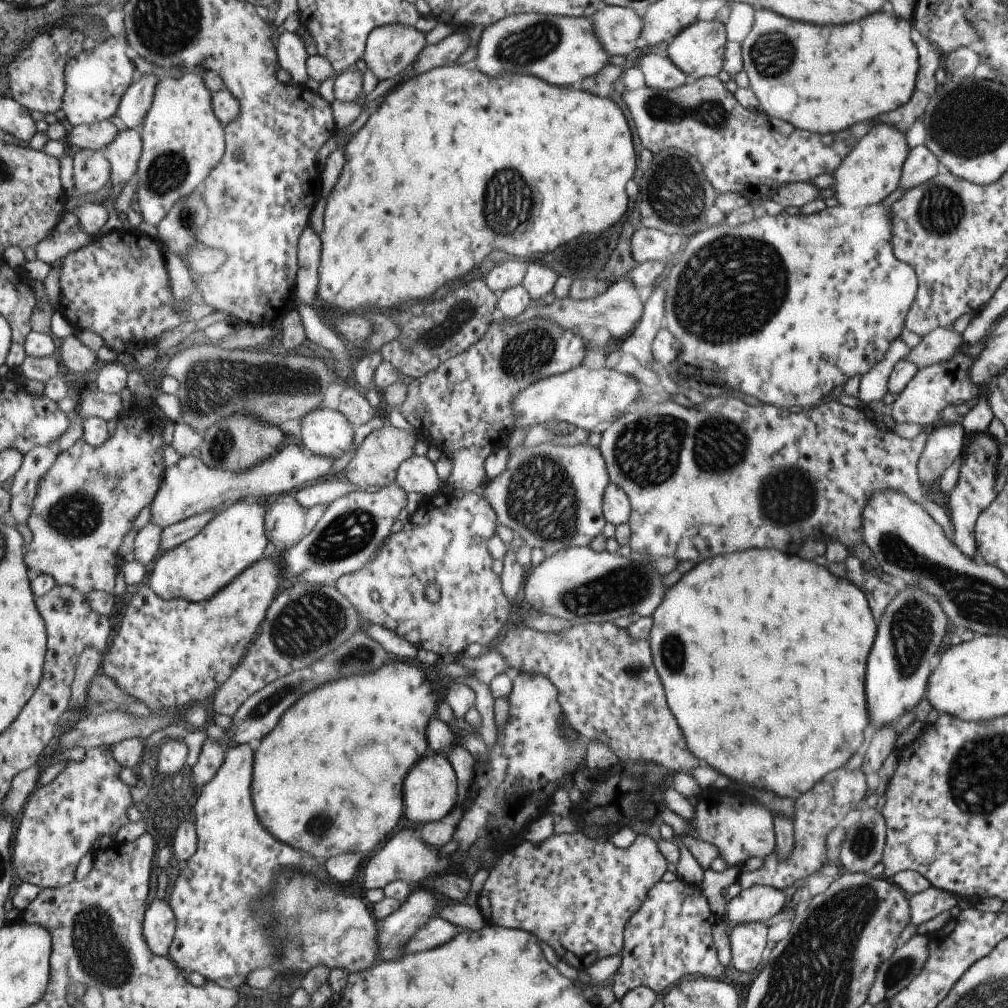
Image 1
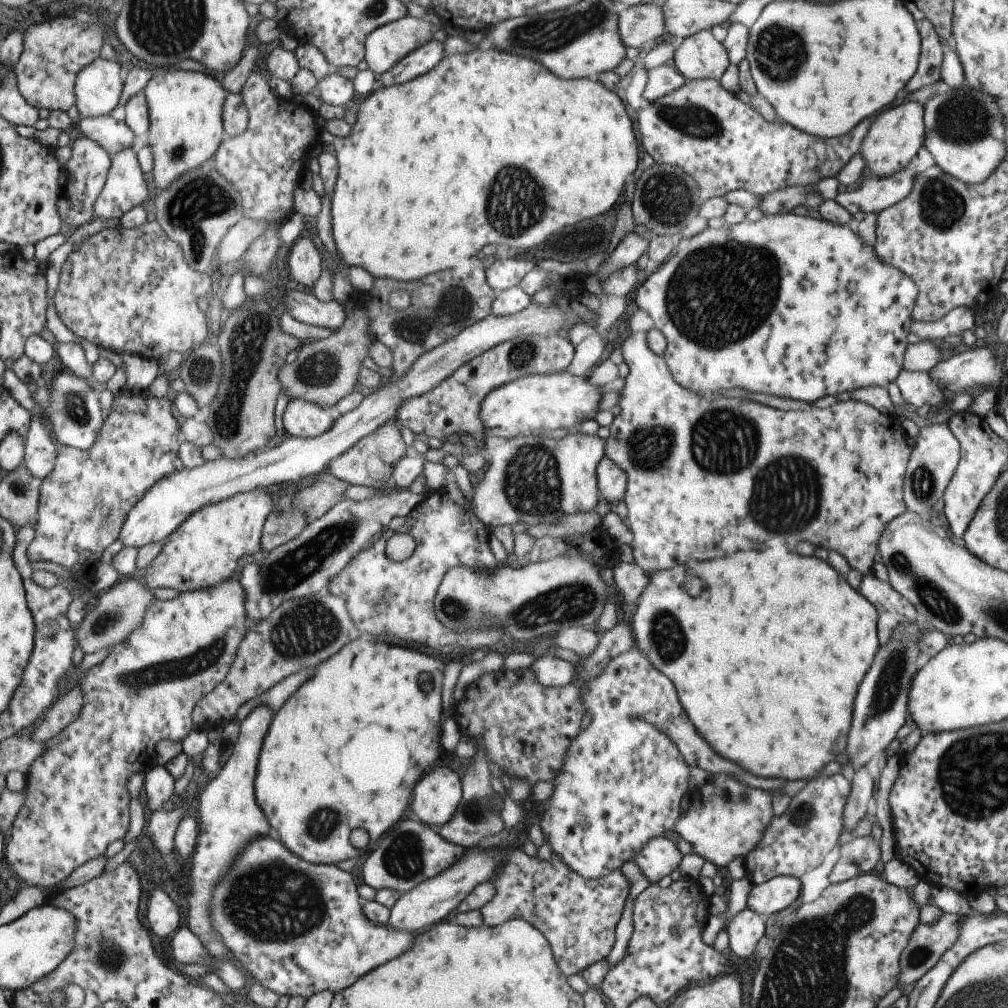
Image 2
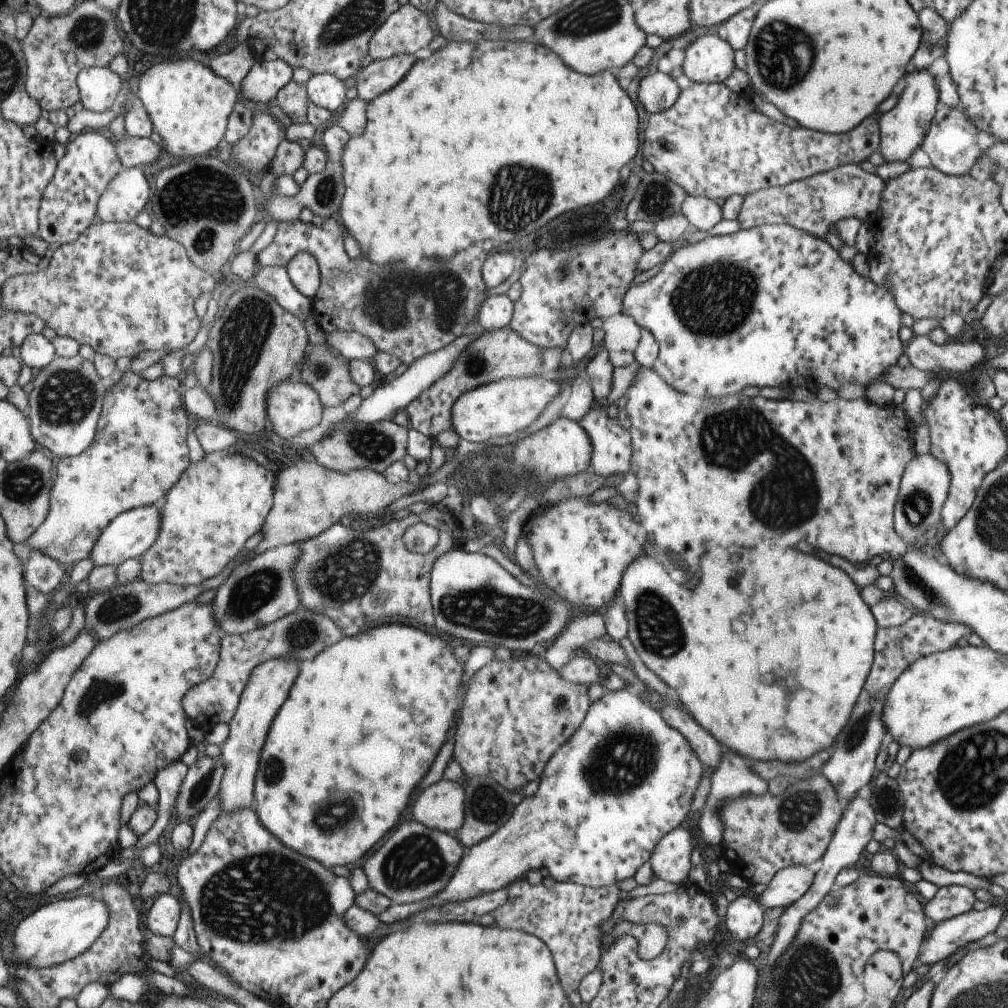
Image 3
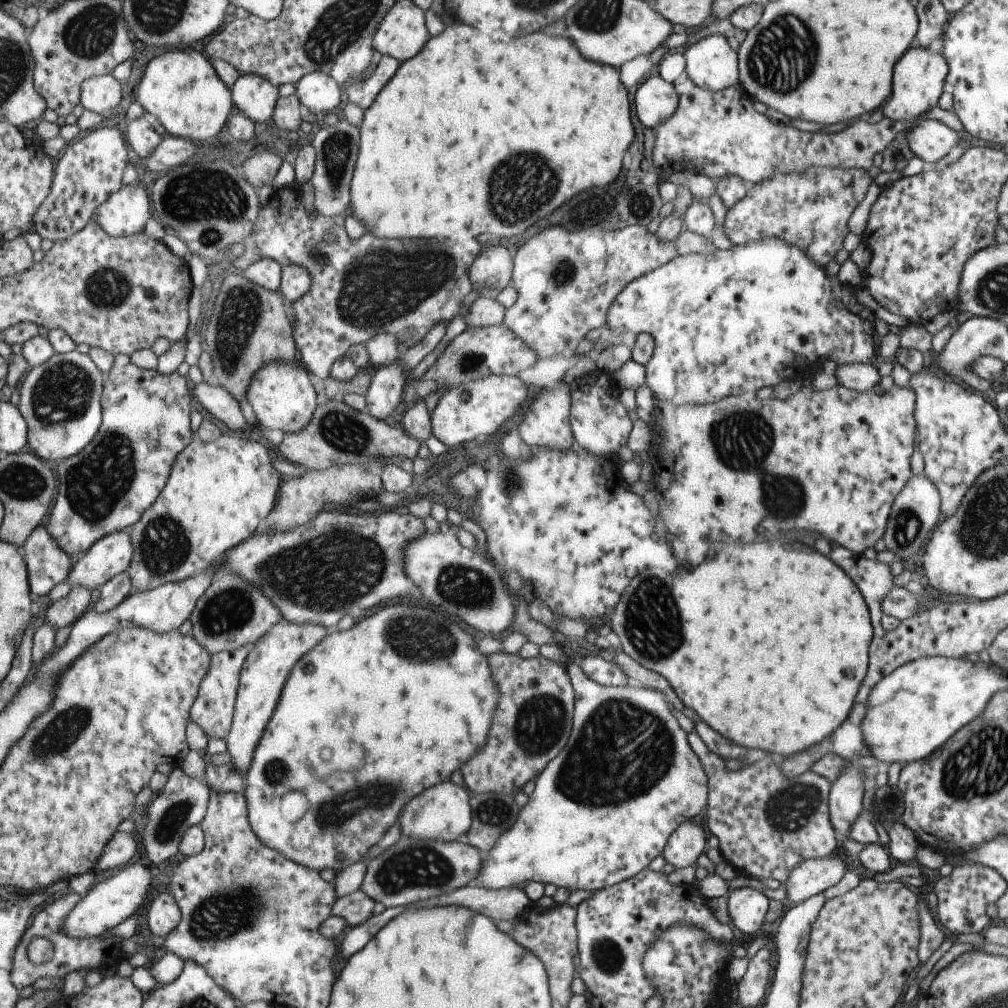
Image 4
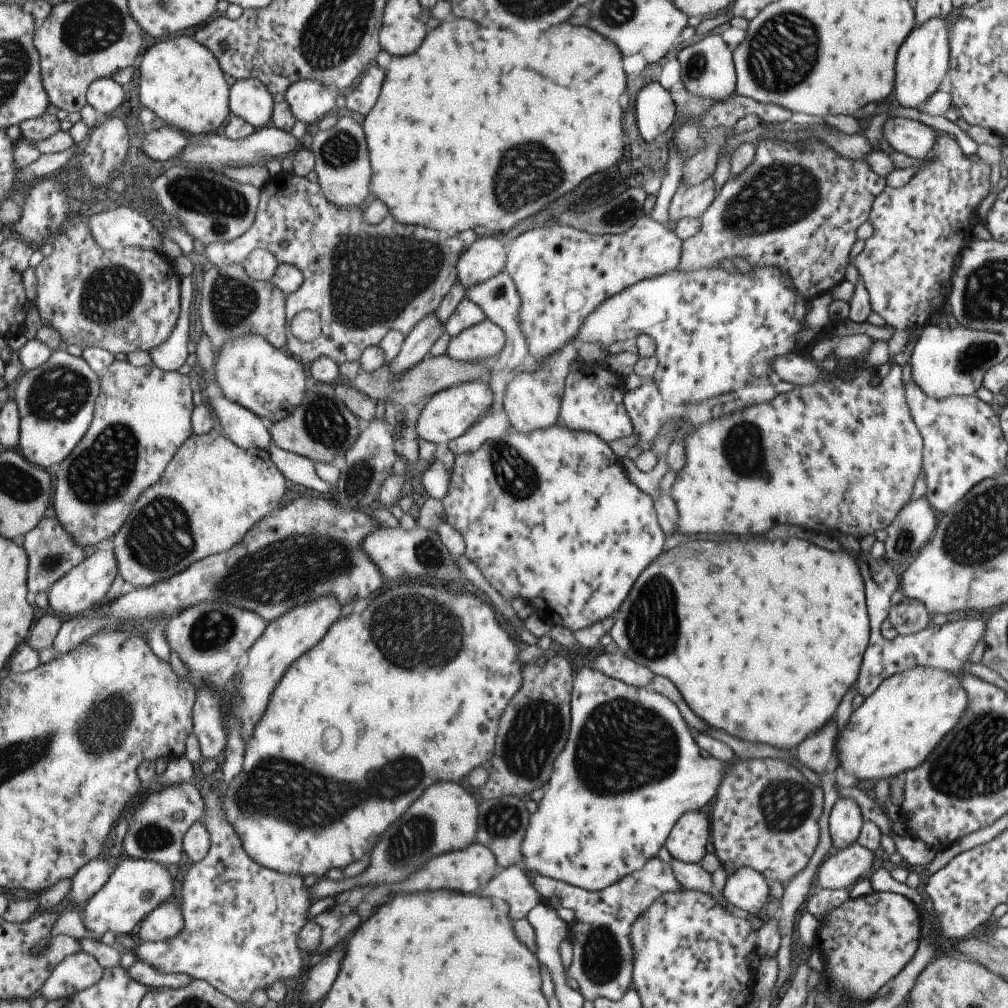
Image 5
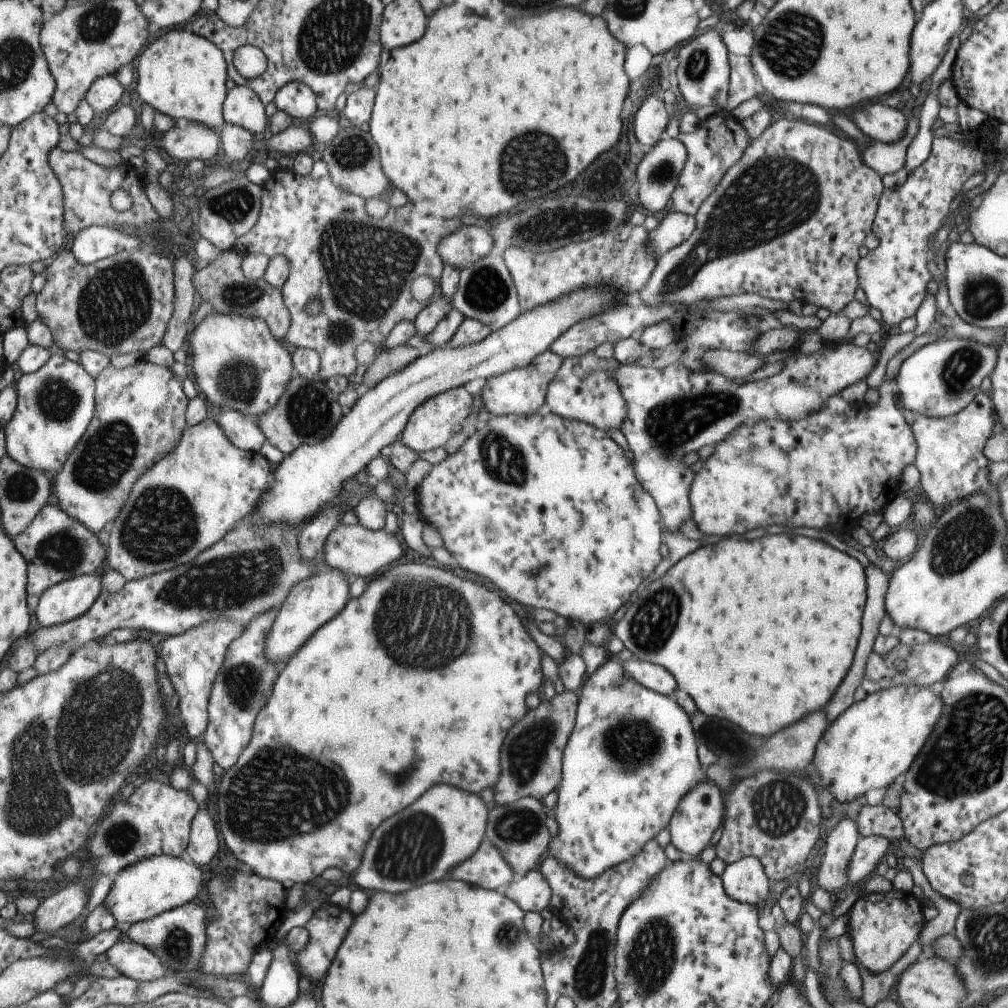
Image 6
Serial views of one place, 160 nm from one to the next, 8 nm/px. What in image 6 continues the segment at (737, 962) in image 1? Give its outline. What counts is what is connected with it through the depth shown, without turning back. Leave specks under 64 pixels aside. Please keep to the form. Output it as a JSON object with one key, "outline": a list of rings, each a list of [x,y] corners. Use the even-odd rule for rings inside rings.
{"outline":[[[752,856],[727,863],[719,877],[725,894],[742,903],[759,904],[767,899],[770,892],[763,867]]]}

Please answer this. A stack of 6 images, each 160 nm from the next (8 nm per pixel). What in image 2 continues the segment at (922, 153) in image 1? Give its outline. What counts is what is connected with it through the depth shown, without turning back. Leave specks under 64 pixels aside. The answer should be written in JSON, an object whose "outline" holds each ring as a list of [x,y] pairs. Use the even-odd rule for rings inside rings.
{"outline":[[[909,167],[907,169],[899,170],[888,177],[873,177],[867,176],[861,186],[856,190],[843,190],[835,195],[834,201],[843,207],[849,214],[855,214],[856,211],[861,210],[865,214],[877,214],[885,207],[899,202],[911,190],[912,176],[915,174]]]}

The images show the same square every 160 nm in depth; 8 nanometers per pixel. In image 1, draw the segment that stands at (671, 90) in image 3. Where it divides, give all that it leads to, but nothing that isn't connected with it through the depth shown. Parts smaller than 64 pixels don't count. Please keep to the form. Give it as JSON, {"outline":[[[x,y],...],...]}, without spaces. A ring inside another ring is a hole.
{"outline":[[[653,52],[639,58],[644,85],[660,91],[679,88],[687,81],[685,76],[668,58],[661,58]]]}

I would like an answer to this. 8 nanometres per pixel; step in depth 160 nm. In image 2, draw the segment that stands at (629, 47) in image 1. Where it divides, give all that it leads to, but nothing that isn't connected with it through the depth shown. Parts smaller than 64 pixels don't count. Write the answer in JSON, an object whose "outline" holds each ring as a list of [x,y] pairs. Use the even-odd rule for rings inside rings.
{"outline":[[[660,4],[633,5],[618,14],[618,33],[626,47],[639,49],[647,40],[664,38],[665,30]]]}

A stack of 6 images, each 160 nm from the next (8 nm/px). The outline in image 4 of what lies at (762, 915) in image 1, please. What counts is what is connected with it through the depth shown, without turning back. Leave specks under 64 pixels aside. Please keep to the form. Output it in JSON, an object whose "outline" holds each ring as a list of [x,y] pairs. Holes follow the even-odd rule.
{"outline":[[[841,852],[816,859],[807,859],[793,867],[785,880],[786,905],[806,901],[839,882],[845,874]]]}

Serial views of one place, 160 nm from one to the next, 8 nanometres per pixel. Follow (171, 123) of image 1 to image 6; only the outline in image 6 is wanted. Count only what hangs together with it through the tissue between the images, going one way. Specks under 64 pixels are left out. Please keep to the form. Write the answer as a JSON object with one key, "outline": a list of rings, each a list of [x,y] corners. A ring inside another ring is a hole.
{"outline":[[[169,30],[155,36],[153,42],[145,46],[138,60],[138,83],[136,90],[143,103],[154,108],[176,123],[197,123],[215,129],[224,123],[222,119],[222,102],[226,93],[226,66],[221,50],[210,40],[196,35],[193,31]]]}

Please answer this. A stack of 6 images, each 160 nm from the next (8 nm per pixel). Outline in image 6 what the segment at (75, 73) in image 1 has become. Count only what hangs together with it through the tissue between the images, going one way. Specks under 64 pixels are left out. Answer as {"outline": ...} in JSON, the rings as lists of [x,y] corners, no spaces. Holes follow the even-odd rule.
{"outline":[[[107,75],[93,83],[86,99],[97,114],[103,114],[115,108],[121,98],[123,98],[123,82],[116,75]]]}

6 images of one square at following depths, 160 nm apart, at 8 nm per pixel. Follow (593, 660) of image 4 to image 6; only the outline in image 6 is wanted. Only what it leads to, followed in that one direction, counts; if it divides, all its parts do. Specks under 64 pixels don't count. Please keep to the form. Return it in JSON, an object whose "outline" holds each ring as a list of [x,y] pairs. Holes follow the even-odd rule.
{"outline":[[[632,658],[629,661],[619,661],[619,664],[637,684],[653,692],[673,697],[674,692],[678,688],[674,676],[662,666],[637,658]]]}

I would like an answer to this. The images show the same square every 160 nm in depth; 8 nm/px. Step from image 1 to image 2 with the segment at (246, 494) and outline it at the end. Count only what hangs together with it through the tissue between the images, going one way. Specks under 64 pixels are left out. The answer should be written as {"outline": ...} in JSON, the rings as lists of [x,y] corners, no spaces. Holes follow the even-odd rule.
{"outline":[[[529,304],[523,310],[510,314],[507,316],[487,315],[484,319],[477,321],[476,323],[470,324],[467,328],[464,328],[459,334],[451,337],[447,341],[443,341],[441,344],[434,346],[431,350],[421,353],[412,365],[406,370],[406,374],[402,377],[387,379],[383,381],[380,387],[377,387],[374,391],[366,397],[363,397],[361,402],[356,408],[340,414],[335,414],[335,420],[332,425],[321,434],[318,434],[313,438],[301,438],[301,437],[287,437],[285,440],[279,443],[271,449],[263,449],[254,453],[249,453],[246,458],[225,458],[219,460],[207,461],[198,467],[186,469],[182,467],[178,471],[169,473],[167,477],[160,478],[147,492],[141,497],[140,502],[131,510],[128,514],[127,521],[124,522],[123,529],[121,529],[118,540],[125,547],[132,547],[140,549],[142,546],[148,545],[149,543],[164,541],[168,534],[171,534],[173,530],[179,528],[189,516],[192,516],[197,509],[203,508],[203,506],[209,503],[214,503],[228,496],[249,492],[253,489],[263,489],[267,486],[273,486],[273,484],[291,484],[299,485],[302,478],[307,476],[314,477],[317,473],[326,470],[326,464],[339,456],[342,452],[345,452],[349,447],[352,447],[357,440],[366,437],[367,434],[373,432],[376,428],[379,428],[383,423],[392,422],[396,416],[396,410],[406,400],[418,397],[423,393],[431,390],[434,386],[437,386],[442,380],[445,380],[456,368],[463,366],[469,359],[475,358],[478,354],[493,348],[496,344],[514,339],[515,337],[527,336],[527,335],[553,335],[560,328],[568,328],[566,334],[570,329],[569,324],[578,323],[581,321],[574,314],[570,307],[564,310],[561,307],[551,304],[543,307],[542,305],[531,305]]]}

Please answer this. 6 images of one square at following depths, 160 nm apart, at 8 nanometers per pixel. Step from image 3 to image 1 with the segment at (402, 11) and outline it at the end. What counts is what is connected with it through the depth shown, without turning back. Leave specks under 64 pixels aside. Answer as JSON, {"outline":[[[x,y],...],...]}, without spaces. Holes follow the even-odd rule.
{"outline":[[[388,24],[368,32],[362,59],[378,81],[393,78],[416,59],[425,45],[424,34],[413,25]]]}

